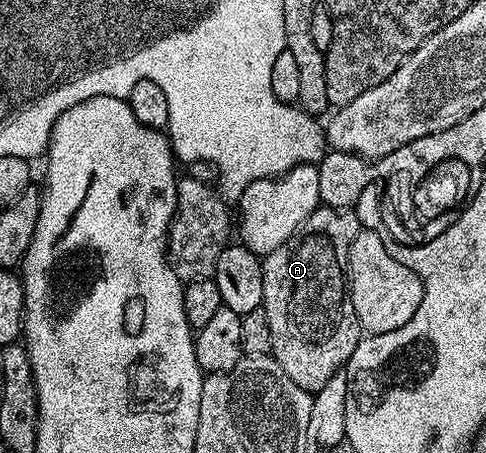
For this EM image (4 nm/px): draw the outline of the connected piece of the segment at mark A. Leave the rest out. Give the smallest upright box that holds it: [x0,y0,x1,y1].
[263,206,361,393]

